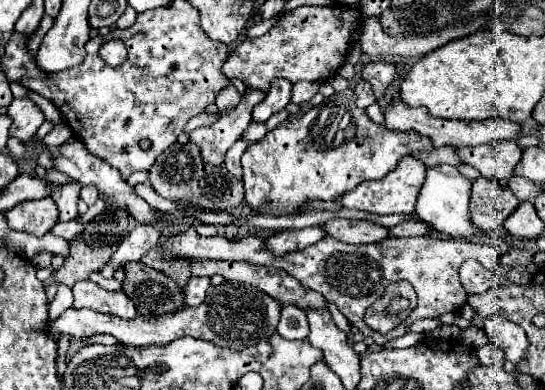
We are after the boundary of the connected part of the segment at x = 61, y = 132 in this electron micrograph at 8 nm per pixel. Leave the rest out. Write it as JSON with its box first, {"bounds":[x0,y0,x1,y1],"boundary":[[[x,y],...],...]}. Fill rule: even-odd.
{"bounds":[42,125,71,147],"boundary":[[[59,125],[59,127],[53,127],[53,131],[44,137],[42,142],[49,147],[58,147],[68,141],[71,136],[71,129],[67,125]]]}

